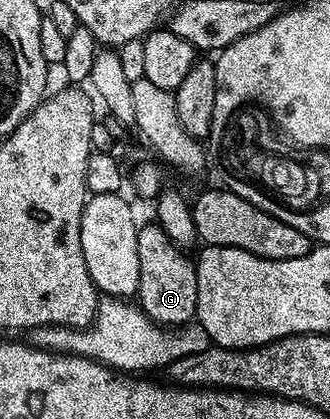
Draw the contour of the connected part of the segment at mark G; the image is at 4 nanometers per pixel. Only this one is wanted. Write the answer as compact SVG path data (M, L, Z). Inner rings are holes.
M158 224L139 226L137 236L137 264L141 267L137 305L158 326L178 328L195 318L197 308L196 263L171 242Z

